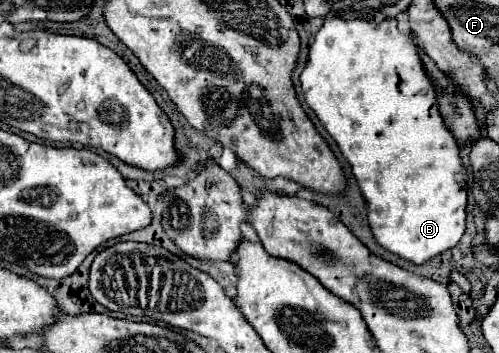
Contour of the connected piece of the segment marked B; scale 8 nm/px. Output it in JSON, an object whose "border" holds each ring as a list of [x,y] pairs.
{"border":[[[326,18],[322,28],[316,32],[316,40],[310,44],[308,62],[300,74],[300,82],[306,104],[334,138],[352,168],[366,200],[368,222],[376,242],[384,250],[414,264],[424,264],[454,248],[464,234],[466,190],[460,182],[466,174],[460,164],[458,146],[452,134],[442,126],[440,112],[436,110],[434,88],[430,78],[424,74],[416,46],[410,36],[396,28],[396,20],[392,18],[376,24],[368,20]]]}

